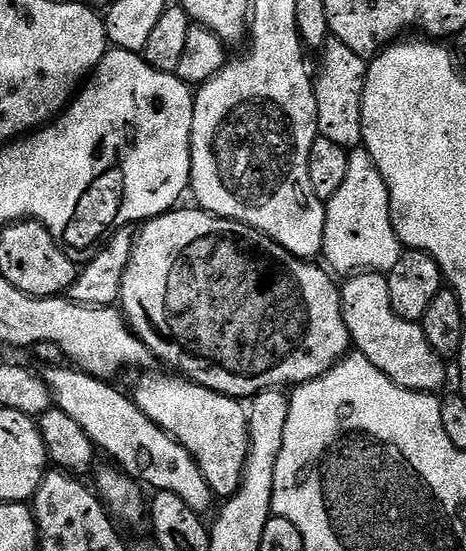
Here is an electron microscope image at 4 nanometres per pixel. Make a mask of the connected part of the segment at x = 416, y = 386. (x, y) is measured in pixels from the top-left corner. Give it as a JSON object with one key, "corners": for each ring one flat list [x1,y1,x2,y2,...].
{"corners":[[373,272,352,274,341,283,340,289,344,324,350,333,353,349,380,368,380,372,384,372,384,376,400,388,421,394,441,391,446,382,447,363,432,348,432,344,428,344,428,336,424,336,419,323,396,316,392,296,388,296,386,275]]}

